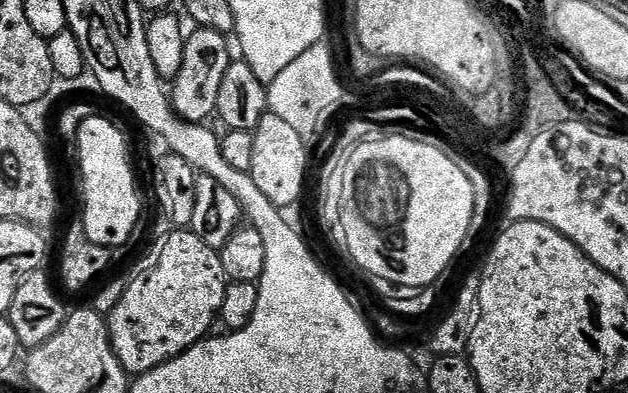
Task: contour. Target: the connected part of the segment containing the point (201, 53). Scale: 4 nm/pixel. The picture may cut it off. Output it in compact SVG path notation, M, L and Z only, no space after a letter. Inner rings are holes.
M196 27L195 33L190 33L185 42L185 58L181 62L181 70L175 75L173 87L170 89L171 105L175 107L175 113L182 120L189 123L201 124L210 121L210 116L216 115L215 107L217 106L217 93L221 91L221 78L225 78L225 70L229 70L229 66L233 63L231 56L231 48L227 45L228 37L224 33L217 30L209 30L208 28Z

